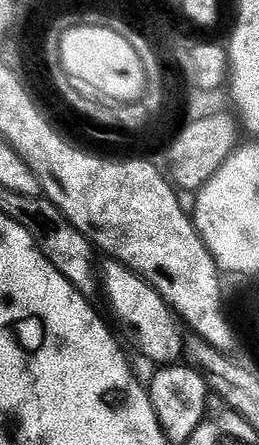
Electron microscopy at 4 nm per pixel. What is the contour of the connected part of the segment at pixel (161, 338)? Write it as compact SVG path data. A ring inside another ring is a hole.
M109 260L108 266L102 269L102 283L104 279L104 289L108 292L108 301L112 304L112 309L116 312L116 317L125 325L132 329L132 341L140 348L140 353L144 357L149 357L152 361L157 361L156 365L163 367L175 362L176 357L181 356L182 343L178 341L177 318L174 316L163 299L160 292L145 283L143 277L139 277L131 269L119 261Z

